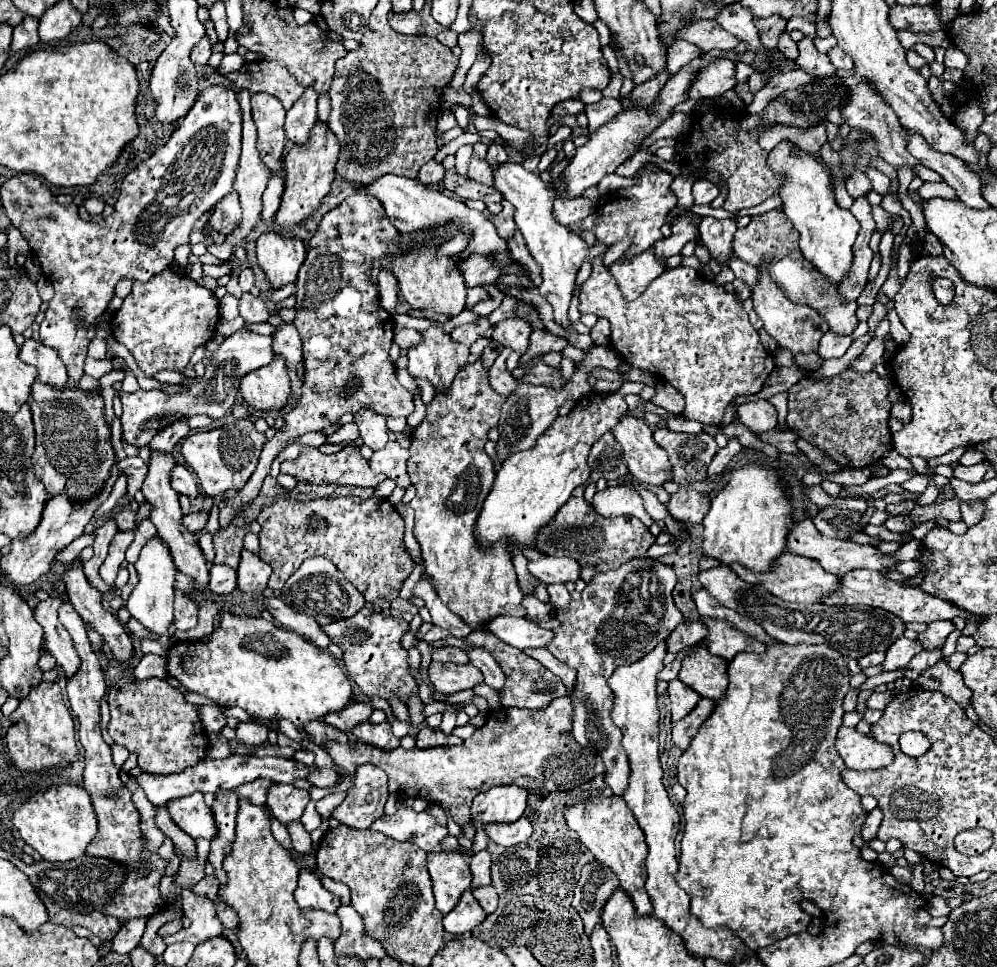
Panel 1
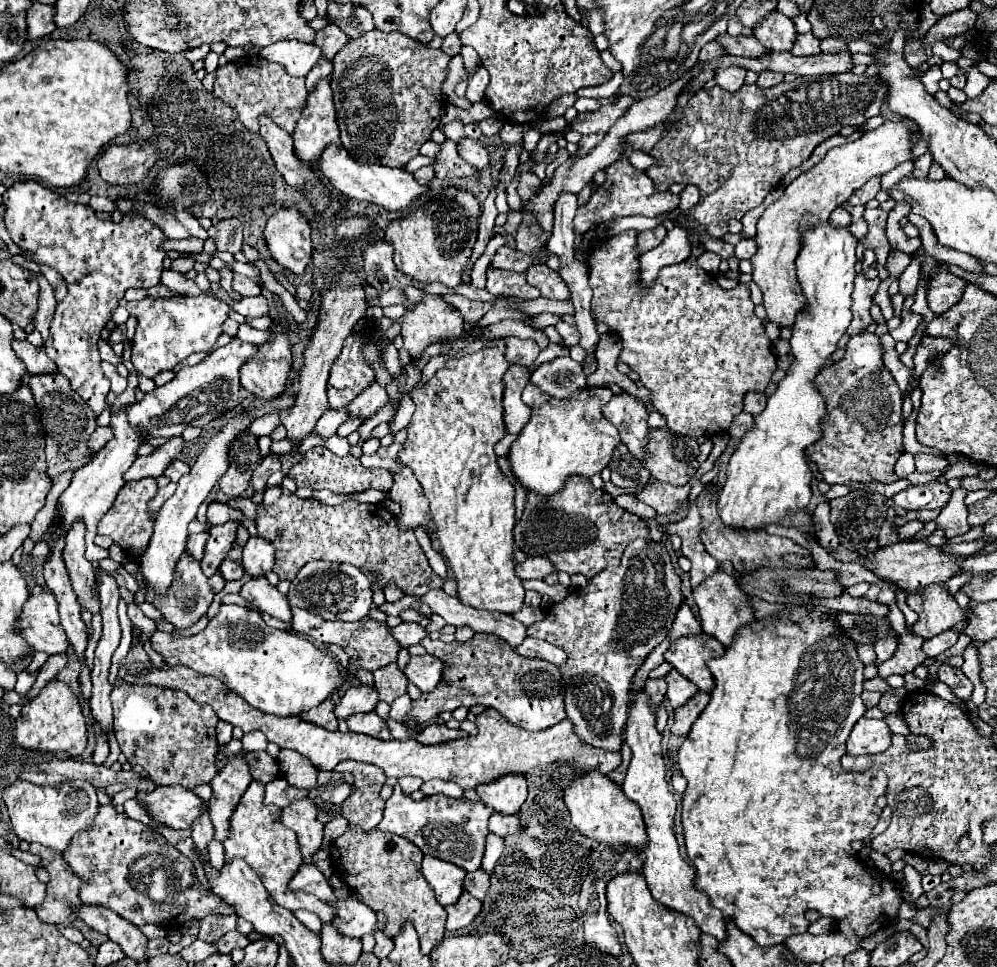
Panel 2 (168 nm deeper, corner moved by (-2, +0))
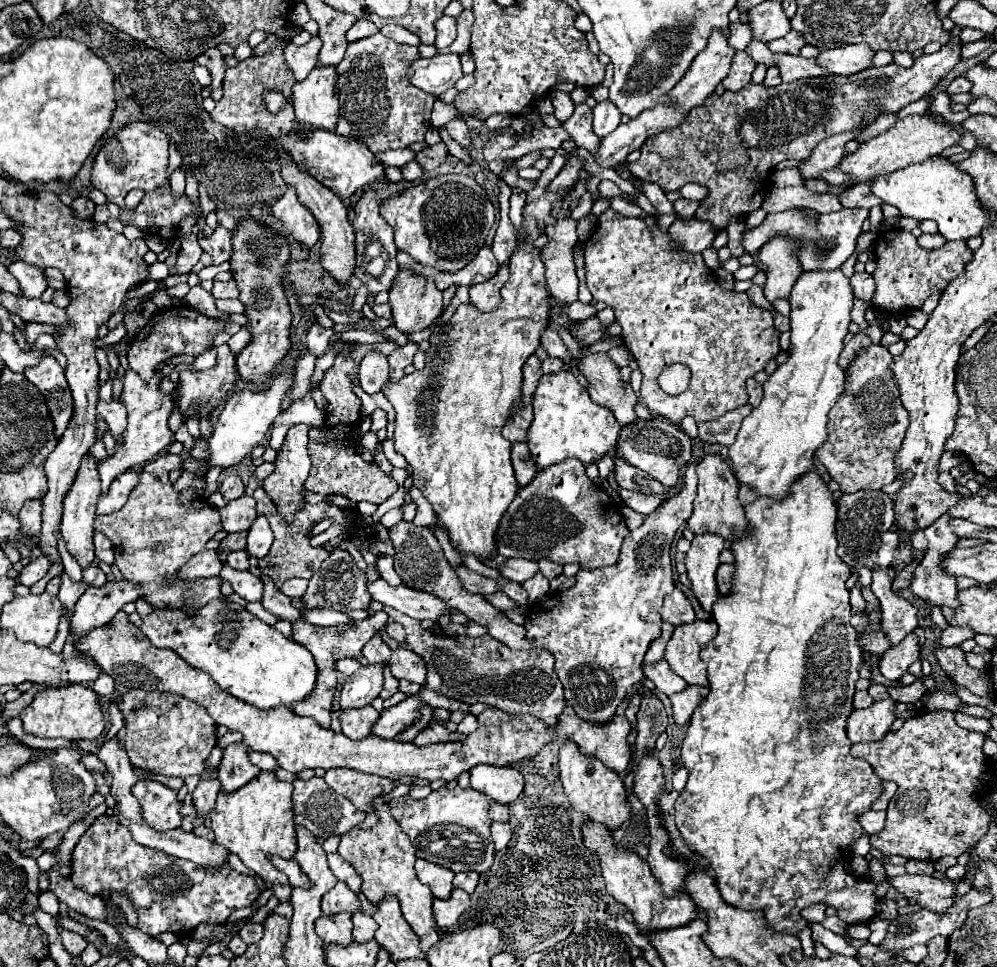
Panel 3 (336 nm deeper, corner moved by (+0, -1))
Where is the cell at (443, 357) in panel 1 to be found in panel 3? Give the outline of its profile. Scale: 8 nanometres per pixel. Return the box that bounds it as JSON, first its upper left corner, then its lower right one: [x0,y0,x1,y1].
[389,269,441,333]

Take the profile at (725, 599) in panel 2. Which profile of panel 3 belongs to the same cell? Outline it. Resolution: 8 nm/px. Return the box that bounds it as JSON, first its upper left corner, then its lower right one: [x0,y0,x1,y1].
[685,533,725,611]

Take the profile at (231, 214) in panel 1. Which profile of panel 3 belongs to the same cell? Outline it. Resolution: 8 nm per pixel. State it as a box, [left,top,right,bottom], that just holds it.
[198,227,231,265]

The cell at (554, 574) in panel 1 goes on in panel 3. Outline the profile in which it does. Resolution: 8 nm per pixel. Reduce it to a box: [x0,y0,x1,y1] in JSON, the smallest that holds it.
[497,559,537,583]

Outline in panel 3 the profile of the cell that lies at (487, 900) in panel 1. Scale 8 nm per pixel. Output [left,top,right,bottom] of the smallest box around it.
[453,871,479,893]

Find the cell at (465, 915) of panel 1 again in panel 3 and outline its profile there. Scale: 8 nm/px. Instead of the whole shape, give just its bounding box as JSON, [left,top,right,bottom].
[433,889,469,927]

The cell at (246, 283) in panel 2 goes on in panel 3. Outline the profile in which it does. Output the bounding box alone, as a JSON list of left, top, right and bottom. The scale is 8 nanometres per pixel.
[211,281,239,299]

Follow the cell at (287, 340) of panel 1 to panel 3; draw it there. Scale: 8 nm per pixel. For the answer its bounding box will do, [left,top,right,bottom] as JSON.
[227,329,251,355]

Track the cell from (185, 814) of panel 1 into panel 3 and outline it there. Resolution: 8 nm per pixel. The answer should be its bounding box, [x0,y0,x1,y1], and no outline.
[131,777,181,831]

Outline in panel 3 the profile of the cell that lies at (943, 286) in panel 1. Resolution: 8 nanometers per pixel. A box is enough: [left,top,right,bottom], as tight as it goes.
[871,229,973,313]

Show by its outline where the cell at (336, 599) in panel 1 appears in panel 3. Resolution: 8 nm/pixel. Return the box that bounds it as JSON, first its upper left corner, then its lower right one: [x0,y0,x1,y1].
[303,549,371,611]

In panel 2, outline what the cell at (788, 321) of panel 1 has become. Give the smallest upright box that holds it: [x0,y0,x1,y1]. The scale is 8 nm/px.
[751,122,911,328]

